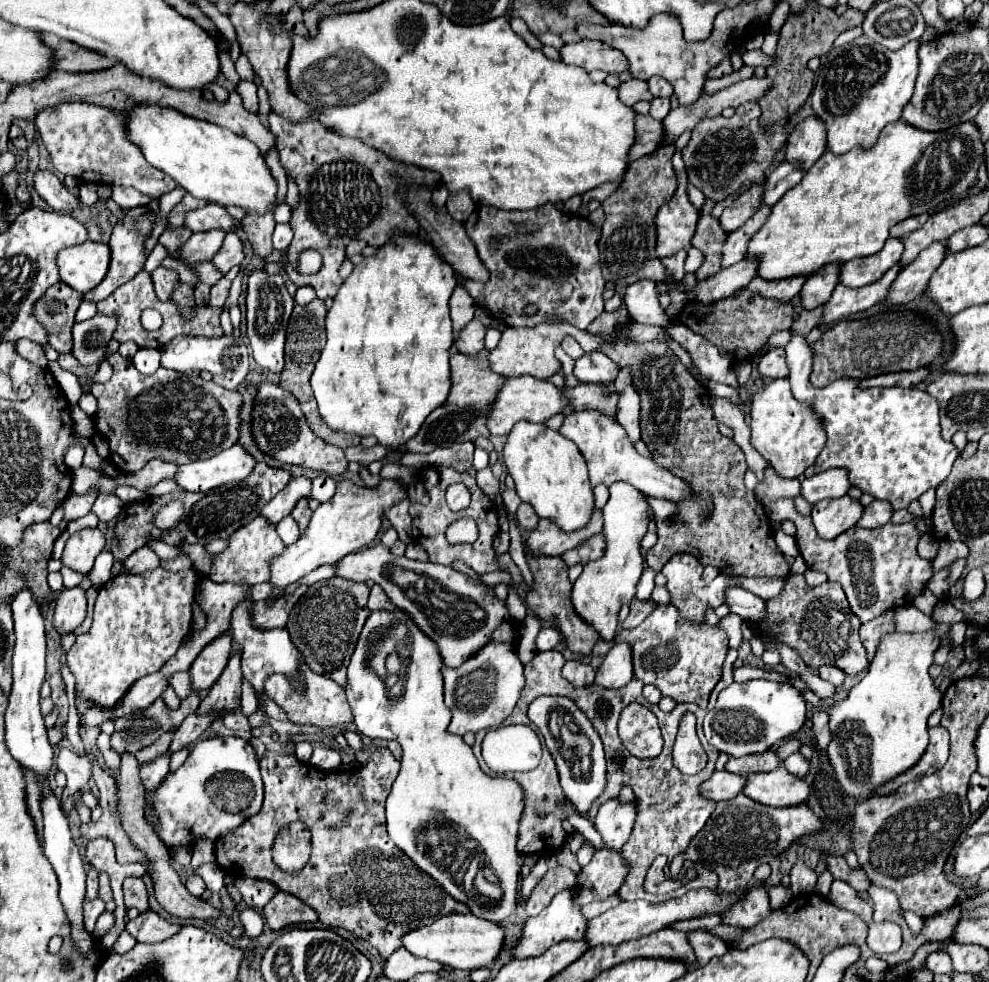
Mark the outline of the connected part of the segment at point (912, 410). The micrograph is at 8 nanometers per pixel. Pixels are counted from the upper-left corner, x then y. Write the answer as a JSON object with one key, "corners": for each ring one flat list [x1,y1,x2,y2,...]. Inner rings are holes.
{"corners":[[794,335,786,345,786,363,790,369,788,381,798,401,808,403,822,419,826,445,816,463,806,469,806,477,832,467,848,471,852,487,884,499,894,511,908,507,922,493,938,487,952,469,958,449,940,437,938,403,926,391,912,387,890,389,860,389,852,379,838,379,824,389,810,383,813,357,810,345,802,335]]}

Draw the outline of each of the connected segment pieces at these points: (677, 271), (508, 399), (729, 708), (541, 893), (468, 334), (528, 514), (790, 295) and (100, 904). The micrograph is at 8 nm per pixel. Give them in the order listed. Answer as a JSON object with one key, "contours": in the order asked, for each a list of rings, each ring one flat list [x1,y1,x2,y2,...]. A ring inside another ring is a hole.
{"contours":[[[678,251,674,257,662,259,664,267,670,271,670,275,672,275,676,281,682,281,682,279,684,279,684,259,686,259,686,251]],[[512,377,506,379,502,389,498,389,498,395,490,407,490,419,486,421,486,427,492,435,508,435,518,421,530,421,530,423,544,423,552,415,560,413,562,407,566,407,568,401,562,395,562,389,554,387,548,381,540,381,534,377]],[[748,681,722,689,712,711,704,717,704,735,712,747,730,757,744,757,776,749,778,743,796,735,806,721,806,701,798,689,786,683]],[[554,867,550,869,542,879,540,883,534,887,532,895,528,897,526,901,526,913,532,917,532,915,538,915,550,901,556,893,560,893,562,889,574,889,576,885,576,875,568,869,568,867]],[[472,321,464,333,460,335,460,341,458,341,458,349,472,355,472,353,478,353,484,349,484,335,486,335,486,327,480,323,480,321]],[[520,503,520,507,518,507,518,511,516,511,516,521,518,521,518,525,522,525,524,529,534,529,536,525,538,525,538,515,534,515,534,509,532,509,532,505,528,505,528,503]],[[754,277,746,289,752,293,758,293,760,297,770,297,770,299,780,299,780,301,792,301,800,289,806,277,790,277,782,281,764,281,760,277]],[[94,899,94,901,84,901,84,925,86,931,92,933,94,931,94,923,98,919,98,915,104,911,104,901,102,899]]]}

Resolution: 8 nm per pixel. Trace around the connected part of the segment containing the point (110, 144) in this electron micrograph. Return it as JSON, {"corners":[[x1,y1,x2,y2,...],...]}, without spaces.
{"corners":[[66,103,58,105,56,109,40,111,34,123,38,125,38,133,54,159,56,171,62,175,72,175,74,179,84,181,86,173,86,181,90,183,98,183,102,177,102,183,134,187,140,193,156,199,176,187,176,183,166,173,148,165,142,151,130,143,124,115,118,115,114,109,88,103]]}

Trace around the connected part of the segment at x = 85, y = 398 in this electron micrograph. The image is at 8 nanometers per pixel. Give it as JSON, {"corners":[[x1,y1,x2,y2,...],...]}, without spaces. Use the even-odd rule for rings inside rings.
{"corners":[[84,393,84,395,80,397,78,405,80,405,80,409,82,409,86,415,90,415,90,417,96,413,96,407,98,407,98,403,96,403,96,399,94,399,92,393]]}

